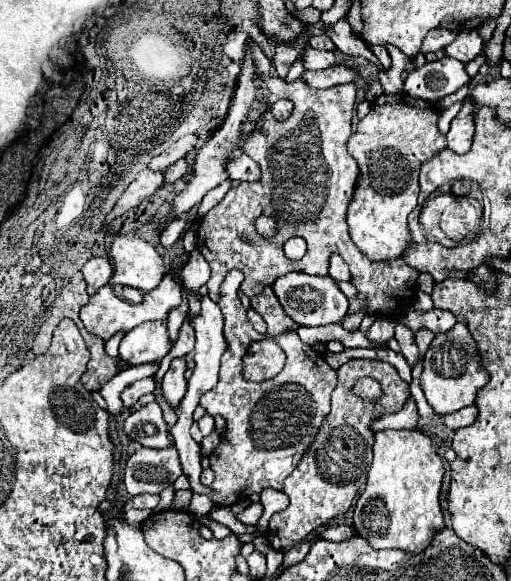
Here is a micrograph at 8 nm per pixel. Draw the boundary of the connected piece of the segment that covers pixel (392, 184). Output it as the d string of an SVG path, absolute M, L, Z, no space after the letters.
M405 93L397 95L381 95L373 101L371 113L359 121L357 131L349 137L347 151L359 163L361 175L353 193L353 201L349 203L347 223L353 243L363 251L363 255L371 261L393 261L399 259L411 241L411 233L407 229L407 217L417 207L419 197L419 169L427 159L433 159L437 153L447 149L447 139L437 127L439 109L433 103L425 103L423 99L415 99Z

